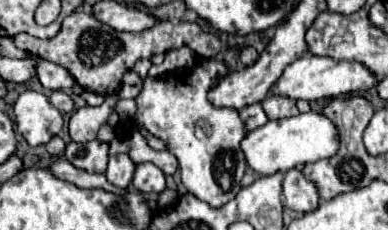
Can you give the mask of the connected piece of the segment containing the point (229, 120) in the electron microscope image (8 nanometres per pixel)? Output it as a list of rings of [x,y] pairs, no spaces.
[[[203,58],[193,68],[165,78],[149,76],[149,66],[147,60],[139,60],[133,66],[143,80],[143,90],[135,98],[137,112],[133,120],[151,136],[161,138],[167,144],[167,150],[175,154],[181,180],[191,194],[211,206],[229,202],[241,190],[241,178],[247,170],[247,160],[243,158],[243,150],[239,150],[239,142],[247,136],[247,130],[239,118],[239,110],[211,106],[207,98],[209,90],[231,72],[229,64]]]

